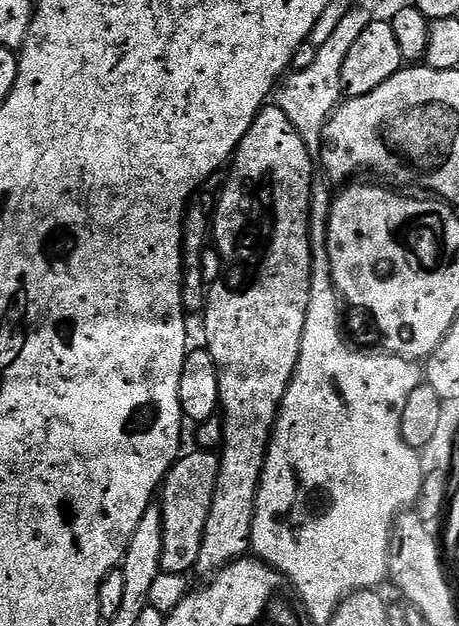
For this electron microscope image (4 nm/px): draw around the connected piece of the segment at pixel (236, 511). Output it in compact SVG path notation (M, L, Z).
M268 103L259 110L259 113L253 119L253 127L249 127L249 131L245 131L241 143L235 148L235 155L229 162L231 174L228 175L227 182L223 185L223 194L219 197L219 206L213 209L214 244L216 241L219 244L220 251L223 252L224 259L239 265L239 269L243 274L239 277L239 286L236 289L231 285L212 284L207 294L207 307L201 314L203 333L207 336L205 348L211 352L219 368L219 408L223 418L223 447L219 459L219 474L215 480L215 490L213 491L213 503L209 507L209 519L205 519L205 535L201 539L201 555L197 555L197 563L194 568L196 574L218 574L226 569L232 561L248 556L251 548L253 515L255 514L255 504L257 503L259 480L263 474L263 461L267 458L267 445L271 441L271 430L275 428L275 420L279 414L281 403L285 399L285 391L295 374L297 359L301 351L301 335L305 331L305 315L309 311L311 244L309 243L309 231L307 230L307 216L309 215L311 183L316 176L314 168L316 169L316 166L313 164L312 150L308 149L307 144L301 139L301 135L297 135L297 127L293 127L293 123L289 123L289 115L285 115L285 111L281 111L278 104Z

